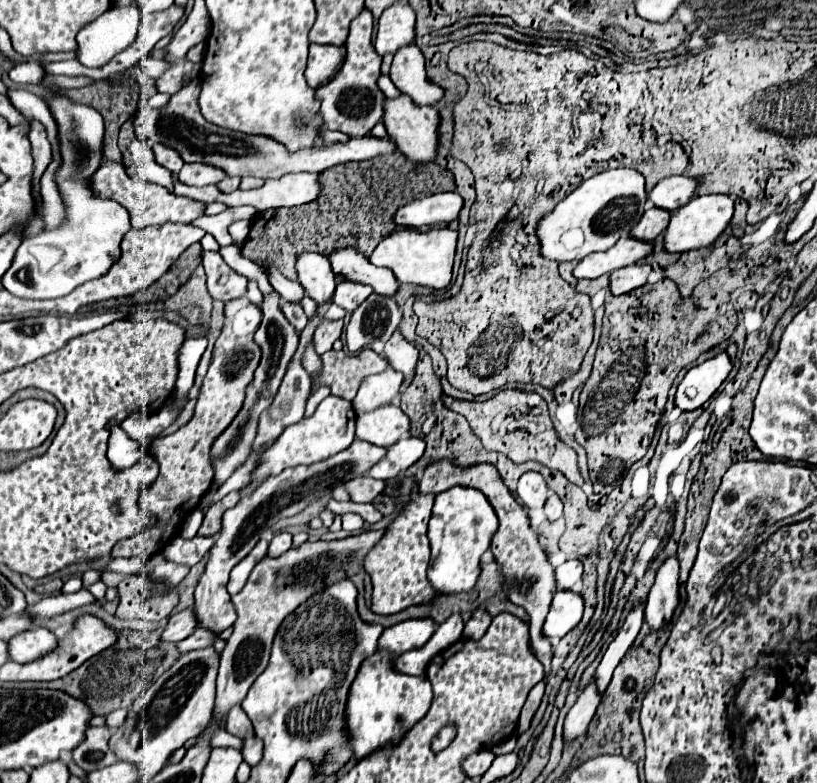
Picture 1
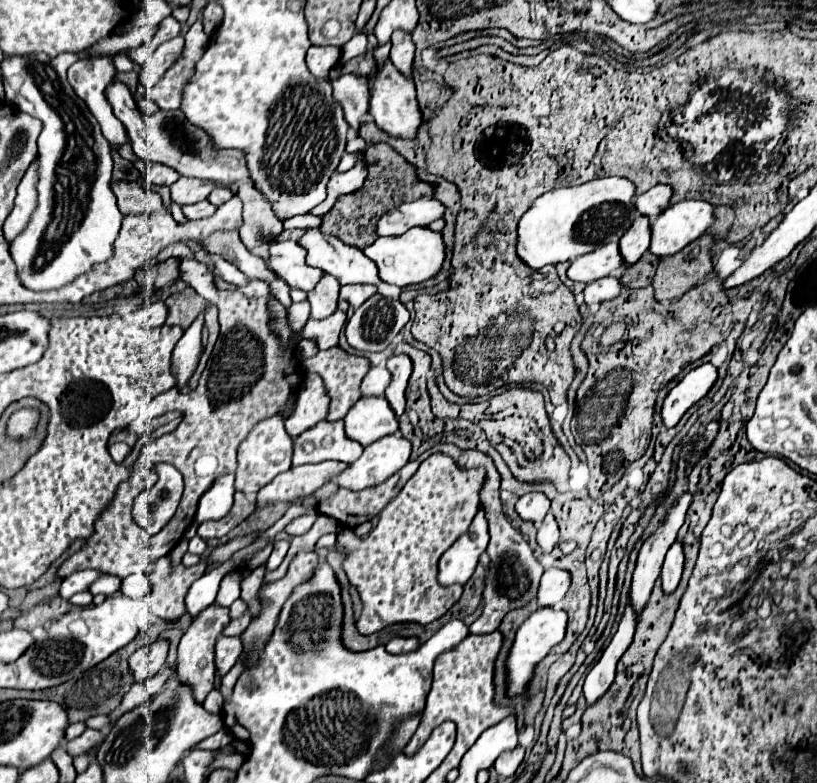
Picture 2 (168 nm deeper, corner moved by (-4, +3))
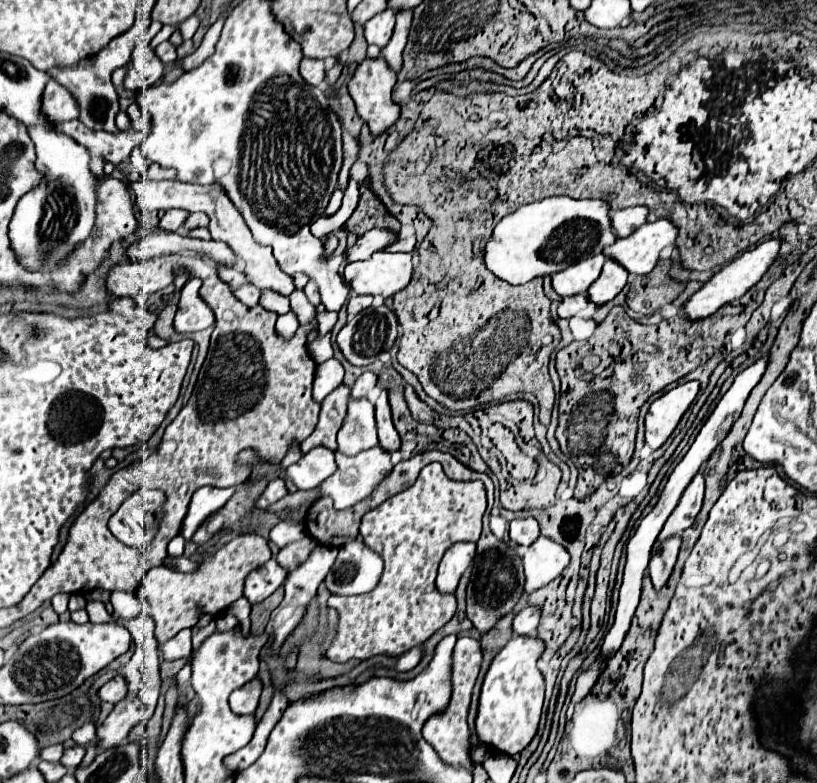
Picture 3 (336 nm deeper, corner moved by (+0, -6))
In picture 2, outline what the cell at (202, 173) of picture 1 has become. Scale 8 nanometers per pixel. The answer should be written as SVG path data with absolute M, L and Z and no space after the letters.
M181 176L177 182L171 184L171 200L177 204L193 204L205 200L213 188L215 188L213 180L197 180Z

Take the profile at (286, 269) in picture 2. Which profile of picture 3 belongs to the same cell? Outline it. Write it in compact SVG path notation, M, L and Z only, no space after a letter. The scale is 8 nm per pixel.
M137 181L137 183L129 183L129 191L133 197L135 209L141 213L161 211L161 209L163 211L185 209L189 213L203 211L211 221L207 227L211 233L211 239L227 243L233 249L233 253L239 255L239 259L245 265L245 275L251 279L251 283L255 283L255 287L271 289L271 291L277 291L281 295L289 295L295 289L293 279L289 275L281 273L281 269L277 269L277 263L273 261L271 249L265 245L259 245L253 239L241 213L237 213L237 209L229 201L229 197L225 197L225 193L221 193L219 185L197 185L197 183L179 183L179 181Z

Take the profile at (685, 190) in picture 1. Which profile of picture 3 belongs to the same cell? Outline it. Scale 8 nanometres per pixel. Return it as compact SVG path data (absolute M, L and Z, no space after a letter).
M627 207L621 211L613 211L609 219L615 237L629 237L637 227L647 221L647 213L649 211L645 207Z

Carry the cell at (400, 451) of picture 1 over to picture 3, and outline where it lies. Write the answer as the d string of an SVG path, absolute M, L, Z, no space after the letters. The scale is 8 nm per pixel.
M373 447L373 449L367 449L367 451L361 451L359 455L343 455L343 453L335 453L335 461L337 461L337 471L327 477L327 481L321 483L321 489L313 489L313 493L293 493L293 495L285 495L281 501L277 501L277 505L269 507L267 511L281 511L285 507L293 507L293 505L301 505L301 503L313 503L317 497L325 497L329 495L333 501L335 501L335 509L347 509L359 501L363 501L383 479L385 479L385 473L389 473L389 469L393 469L393 463L391 463L391 455L387 455L381 447Z

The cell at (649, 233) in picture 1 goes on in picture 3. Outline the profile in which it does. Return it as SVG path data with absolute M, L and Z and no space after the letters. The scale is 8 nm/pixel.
M605 261L599 279L587 289L587 299L597 307L601 307L607 301L611 301L625 285L627 285L625 269L611 265L611 261Z

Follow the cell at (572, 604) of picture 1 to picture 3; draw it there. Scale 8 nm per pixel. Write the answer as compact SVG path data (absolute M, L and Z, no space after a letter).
M511 637L509 643L495 655L483 679L475 717L475 731L479 741L495 753L515 757L533 741L537 733L545 695L543 675L535 665L541 653L543 645L541 641L537 641L537 637Z

